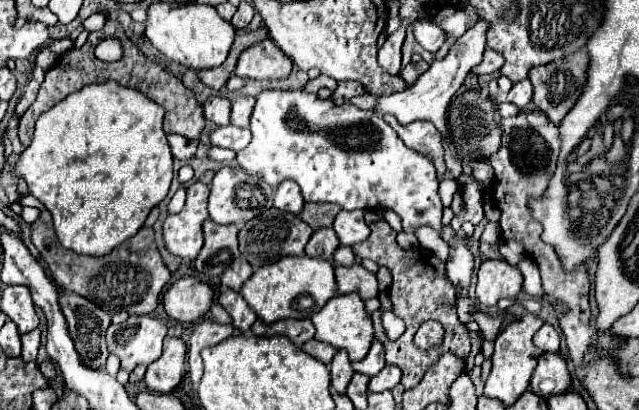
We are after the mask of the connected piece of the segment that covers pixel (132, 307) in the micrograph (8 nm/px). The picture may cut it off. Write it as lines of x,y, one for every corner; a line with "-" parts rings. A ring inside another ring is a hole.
43,208
39,220
33,222
31,240
41,258
47,262
49,272
59,286
91,298
95,304
107,310
107,314
115,314
121,310
129,314
151,314
157,308
159,294
171,276
153,242
153,228
141,228
133,238
125,240
121,246
105,256
79,256
59,246
51,214

